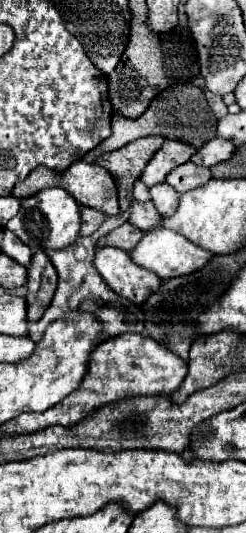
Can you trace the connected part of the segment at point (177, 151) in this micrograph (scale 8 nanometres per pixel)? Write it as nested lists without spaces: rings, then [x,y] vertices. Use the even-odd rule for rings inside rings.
[[[166,141],[160,147],[160,151],[156,151],[156,155],[146,165],[144,173],[140,175],[140,181],[148,189],[158,183],[164,183],[164,179],[172,171],[172,167],[178,167],[178,165],[190,161],[190,157],[194,153],[196,153],[196,147],[192,147],[192,145],[186,145],[180,141]]]

